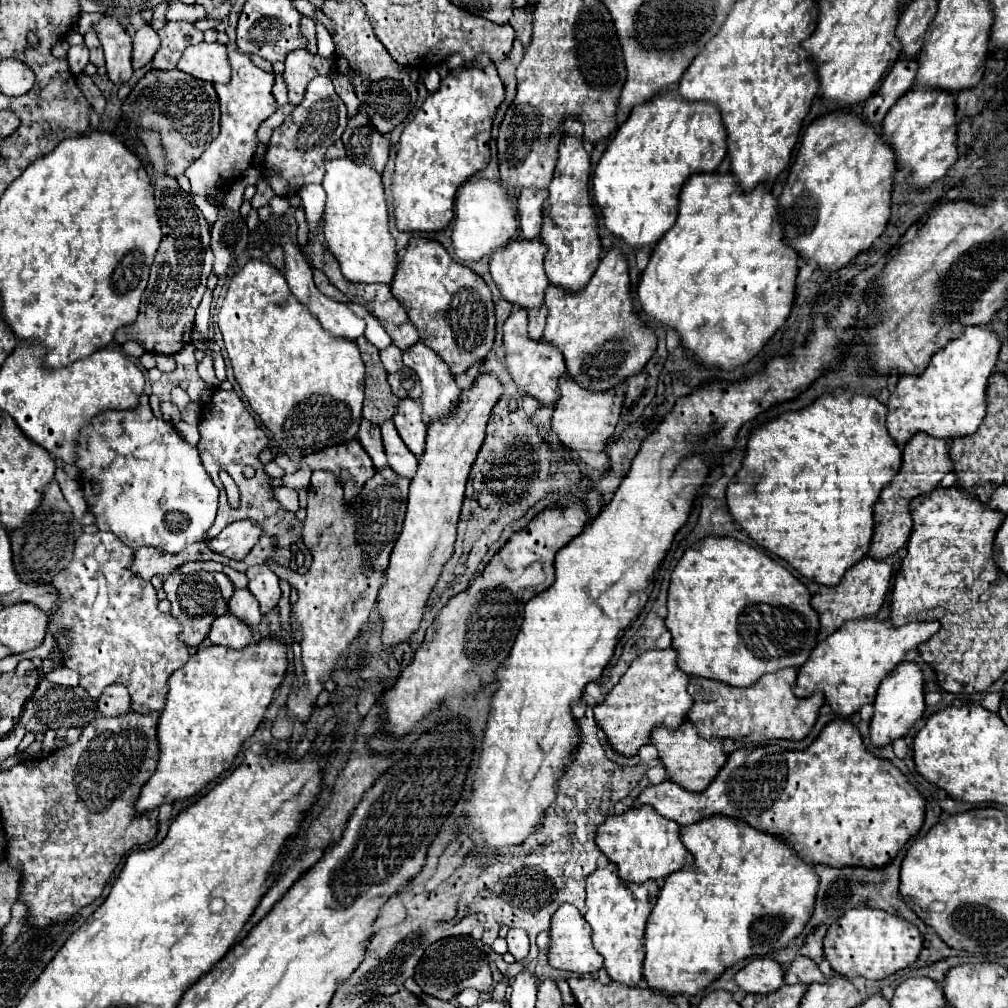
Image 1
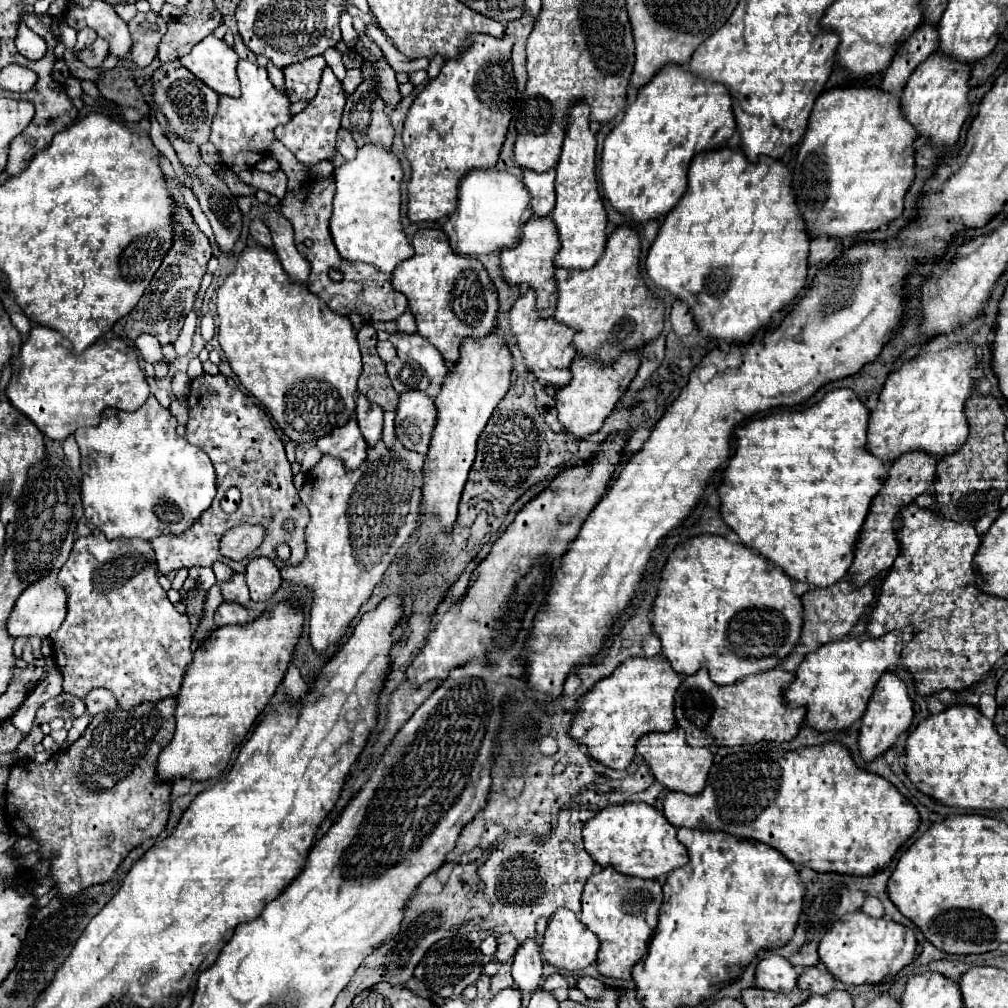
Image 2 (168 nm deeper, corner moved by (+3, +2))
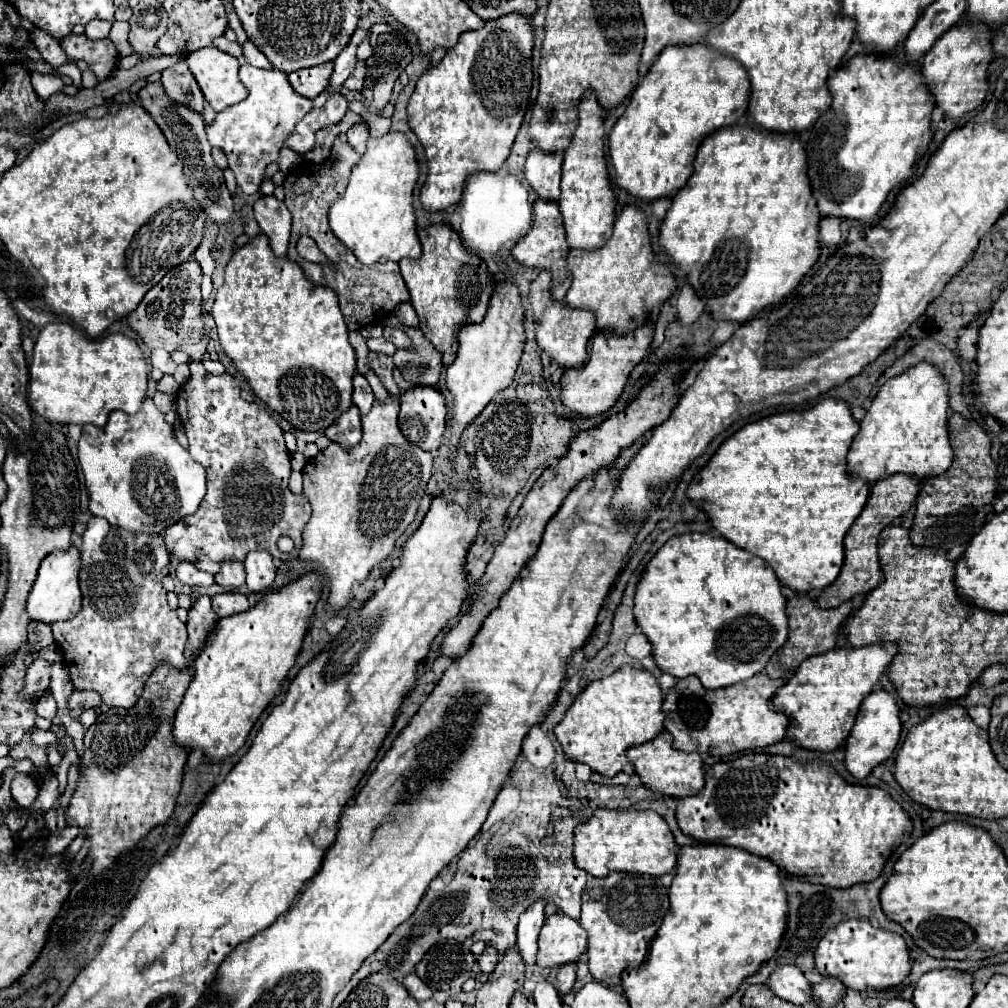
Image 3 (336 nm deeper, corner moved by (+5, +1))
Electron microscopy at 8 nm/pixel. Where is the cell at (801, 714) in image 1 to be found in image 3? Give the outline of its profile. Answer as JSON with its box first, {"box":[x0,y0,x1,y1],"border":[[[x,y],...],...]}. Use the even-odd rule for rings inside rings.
{"box":[663,672,789,756],"border":[[[765,672],[719,690],[707,690],[699,678],[687,676],[673,686],[663,700],[665,730],[675,738],[675,748],[683,752],[709,752],[713,756],[727,756],[743,750],[765,748],[785,738],[789,718],[769,708],[769,700],[783,686],[781,678],[771,678]]]}

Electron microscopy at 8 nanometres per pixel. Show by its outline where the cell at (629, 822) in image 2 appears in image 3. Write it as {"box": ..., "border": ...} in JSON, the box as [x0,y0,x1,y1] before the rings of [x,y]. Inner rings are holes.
{"box":[575,810,677,876],"border":[[[595,810],[595,814],[575,828],[575,862],[593,876],[607,876],[611,870],[663,876],[677,864],[677,844],[667,822],[655,810]]]}

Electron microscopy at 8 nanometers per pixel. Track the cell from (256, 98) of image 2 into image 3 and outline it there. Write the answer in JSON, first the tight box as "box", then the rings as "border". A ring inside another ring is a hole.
{"box":[205,64,311,194],"border":[[[243,64],[239,68],[239,78],[247,88],[249,96],[243,102],[223,112],[217,112],[215,120],[211,124],[205,124],[205,130],[209,144],[225,152],[239,188],[245,194],[255,194],[263,180],[265,166],[277,160],[279,150],[283,148],[283,140],[293,132],[295,124],[311,110],[311,100],[299,96],[291,88],[287,74],[279,72],[277,68],[263,70],[251,64]]]}

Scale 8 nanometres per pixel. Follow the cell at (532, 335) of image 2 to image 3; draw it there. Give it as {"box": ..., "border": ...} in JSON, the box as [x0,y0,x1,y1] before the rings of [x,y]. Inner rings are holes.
{"box":[529,272,595,370],"border":[[[539,272],[539,276],[531,282],[529,288],[529,304],[533,310],[533,322],[535,322],[535,342],[539,346],[539,352],[545,354],[549,360],[557,362],[565,370],[583,366],[587,358],[587,342],[595,334],[595,316],[587,310],[573,310],[567,308],[565,302],[555,302],[549,296],[549,272]]]}

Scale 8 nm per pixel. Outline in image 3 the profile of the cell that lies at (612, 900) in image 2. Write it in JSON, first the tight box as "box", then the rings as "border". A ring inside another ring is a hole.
{"box":[581,872,669,986],"border":[[[611,872],[607,878],[591,878],[583,890],[581,926],[589,934],[589,970],[595,980],[617,986],[621,972],[629,966],[639,966],[649,950],[649,944],[669,910],[667,888],[657,876]]]}

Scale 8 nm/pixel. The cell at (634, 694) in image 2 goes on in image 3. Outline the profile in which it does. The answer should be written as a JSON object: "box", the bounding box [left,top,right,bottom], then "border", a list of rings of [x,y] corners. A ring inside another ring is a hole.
{"box":[555,666,663,776],"border":[[[623,666],[607,678],[591,682],[555,726],[555,736],[567,758],[587,764],[593,772],[615,776],[629,762],[625,750],[653,740],[663,730],[663,690],[645,668]]]}

